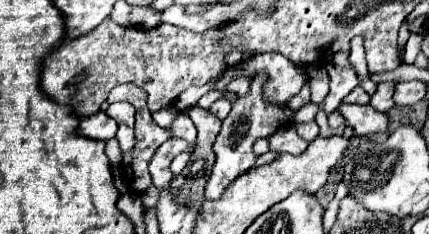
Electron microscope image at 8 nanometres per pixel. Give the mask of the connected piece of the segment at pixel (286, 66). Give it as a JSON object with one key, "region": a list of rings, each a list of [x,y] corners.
{"region":[[[258,54],[246,60],[242,66],[246,66],[246,74],[250,74],[250,78],[258,70],[266,70],[270,76],[266,82],[266,98],[282,104],[298,94],[300,88],[308,82],[308,76],[296,70],[294,64],[282,54]]]}

